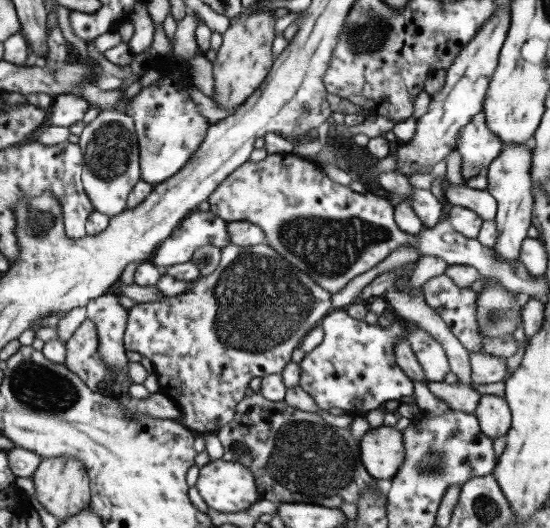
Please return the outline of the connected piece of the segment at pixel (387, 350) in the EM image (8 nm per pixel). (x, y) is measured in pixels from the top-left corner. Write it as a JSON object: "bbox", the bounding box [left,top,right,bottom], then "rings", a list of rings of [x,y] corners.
{"bbox":[300,308,413,417],"rings":[[[335,308],[319,322],[324,330],[323,341],[300,362],[300,388],[316,401],[317,407],[329,411],[330,408],[340,408],[349,415],[366,417],[366,415],[389,401],[399,401],[404,396],[413,396],[413,383],[396,364],[394,346],[398,340],[408,338],[408,322],[392,315],[389,327],[381,327],[379,323],[368,324],[364,319],[357,320],[341,308]]]}

